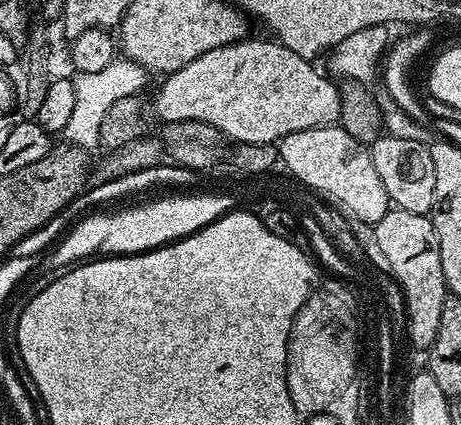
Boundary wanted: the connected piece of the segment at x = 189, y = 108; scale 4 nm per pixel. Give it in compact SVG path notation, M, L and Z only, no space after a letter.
M247 38L208 50L208 54L200 54L200 58L188 62L188 66L180 66L180 70L169 73L154 96L154 112L162 119L161 123L167 125L185 120L208 122L208 126L216 126L216 130L239 144L269 145L285 139L288 134L296 134L296 130L337 125L342 115L339 85L334 85L335 81L325 71L317 72L307 57L288 50L288 46L273 38L265 39Z

